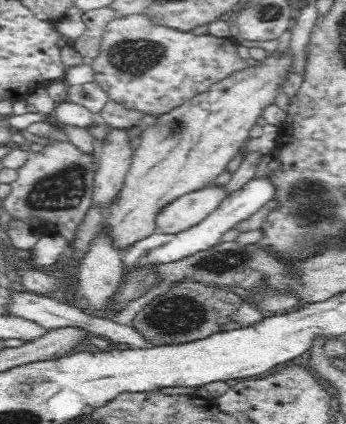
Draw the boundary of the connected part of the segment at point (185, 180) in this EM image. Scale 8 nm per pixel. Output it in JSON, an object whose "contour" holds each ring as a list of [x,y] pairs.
{"contour":[[[290,50],[266,51],[266,56],[258,59],[254,66],[232,71],[170,112],[158,115],[153,125],[141,127],[122,191],[110,209],[90,208],[77,231],[75,250],[69,256],[71,262],[67,267],[76,266],[88,250],[88,243],[104,226],[111,230],[114,245],[122,250],[156,232],[154,218],[162,206],[184,194],[211,186],[249,139],[250,128],[258,122],[266,106],[281,98],[279,91],[294,72],[294,64],[296,60]]]}

